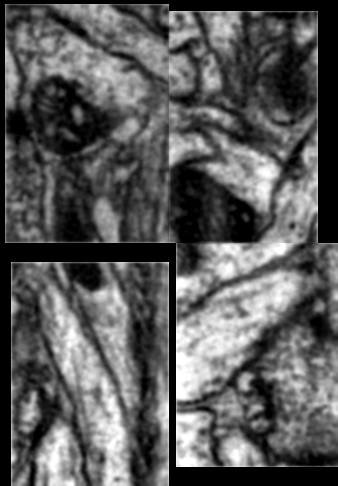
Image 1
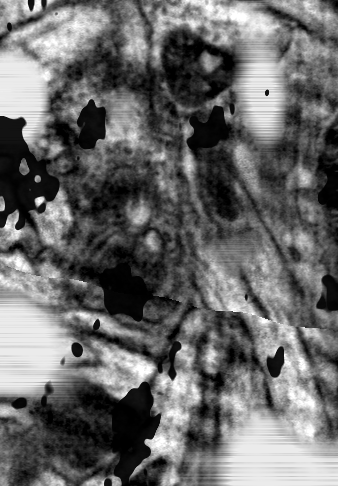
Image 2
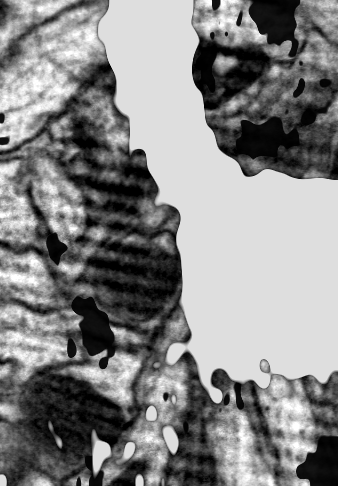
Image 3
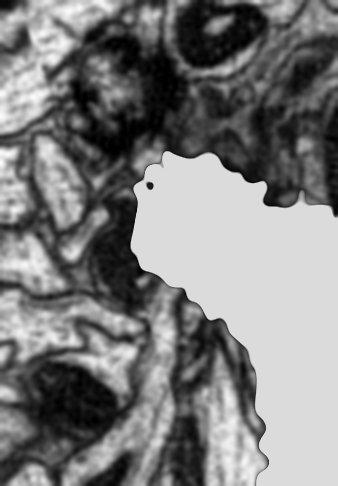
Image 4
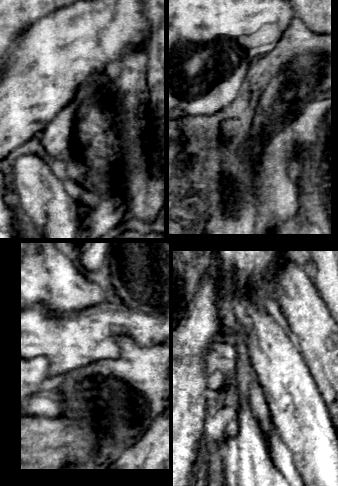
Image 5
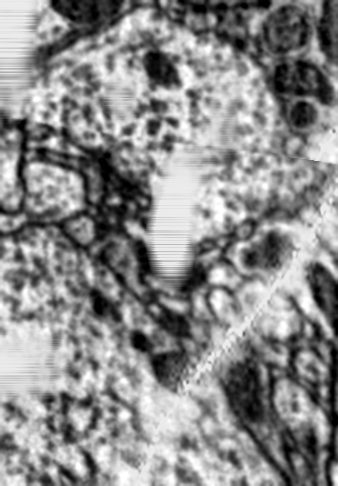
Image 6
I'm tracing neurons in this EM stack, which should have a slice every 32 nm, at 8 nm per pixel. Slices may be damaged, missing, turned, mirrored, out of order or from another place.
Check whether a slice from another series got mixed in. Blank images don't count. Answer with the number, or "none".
6

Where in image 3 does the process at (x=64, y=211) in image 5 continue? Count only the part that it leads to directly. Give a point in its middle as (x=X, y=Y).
(x=63, y=206)

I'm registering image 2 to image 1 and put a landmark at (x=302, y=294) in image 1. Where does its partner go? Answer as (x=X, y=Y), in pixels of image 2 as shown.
(x=88, y=31)

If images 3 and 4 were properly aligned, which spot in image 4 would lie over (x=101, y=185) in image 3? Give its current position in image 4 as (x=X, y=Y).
(x=94, y=141)

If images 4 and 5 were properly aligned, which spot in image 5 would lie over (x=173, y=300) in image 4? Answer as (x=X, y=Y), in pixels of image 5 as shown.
(x=193, y=353)

